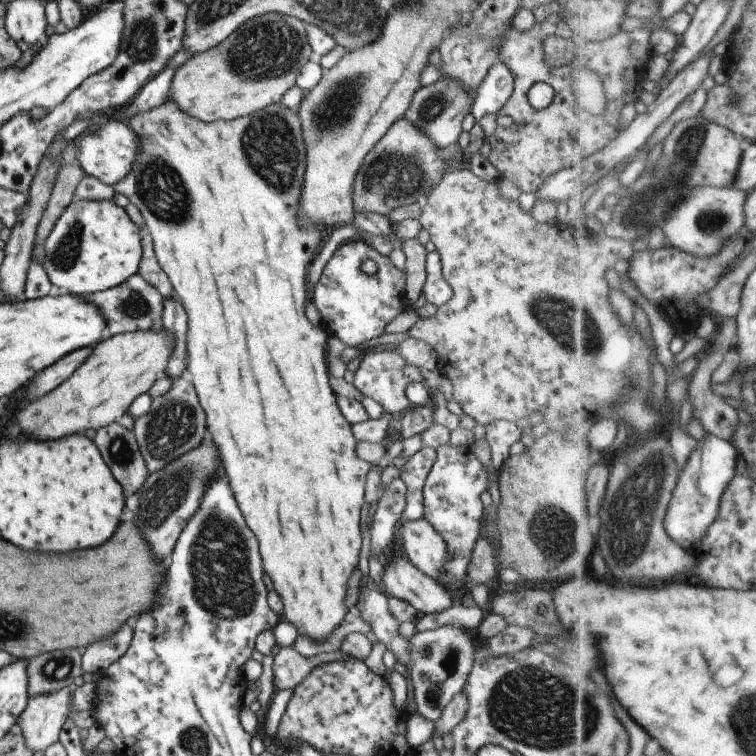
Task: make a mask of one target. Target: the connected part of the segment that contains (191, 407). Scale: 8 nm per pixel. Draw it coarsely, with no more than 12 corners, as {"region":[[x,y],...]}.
{"region":[[186,370],[132,428],[148,474],[195,450],[205,414]]}

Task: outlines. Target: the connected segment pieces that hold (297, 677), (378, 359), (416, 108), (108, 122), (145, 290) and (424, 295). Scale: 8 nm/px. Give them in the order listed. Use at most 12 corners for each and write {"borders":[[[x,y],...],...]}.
{"borders":[[[292,646],[273,653],[272,686],[291,690],[323,662],[345,660],[337,649],[307,658]],[[396,348],[361,352],[352,385],[383,412],[411,407],[409,382],[424,380]],[[457,80],[415,91],[402,114],[448,149],[473,106]],[[104,118],[73,138],[85,175],[111,186],[131,170],[139,138]],[[138,273],[77,295],[111,336],[149,330],[164,300]],[[437,251],[426,254],[420,300],[443,306],[451,288]]]}

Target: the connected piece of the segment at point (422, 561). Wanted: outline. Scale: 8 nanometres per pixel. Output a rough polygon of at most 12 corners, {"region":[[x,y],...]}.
{"region":[[422,518],[399,528],[405,556],[441,585],[445,542]]}

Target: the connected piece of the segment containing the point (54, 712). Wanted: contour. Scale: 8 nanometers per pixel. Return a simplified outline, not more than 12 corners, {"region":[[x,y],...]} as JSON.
{"region":[[67,688],[28,696],[16,725],[25,746],[43,751],[69,716]]}

